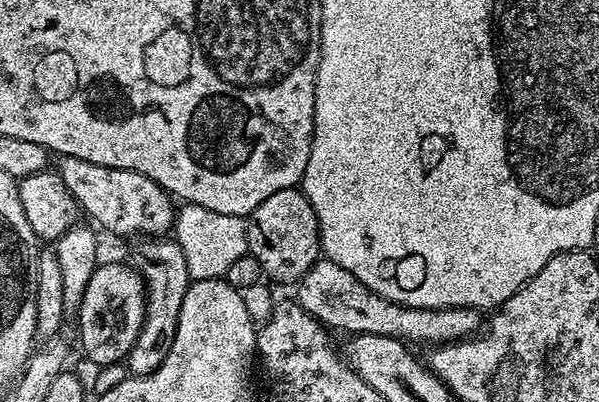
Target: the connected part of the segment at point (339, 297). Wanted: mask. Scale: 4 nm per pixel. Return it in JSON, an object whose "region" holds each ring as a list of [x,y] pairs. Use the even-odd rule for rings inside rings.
{"region":[[[319,258],[303,274],[301,280],[297,281],[297,288],[296,302],[300,307],[308,310],[308,314],[326,325],[327,329],[339,328],[345,334],[384,334],[411,345],[437,346],[468,340],[471,336],[477,336],[484,327],[483,313],[476,308],[427,310],[385,300],[380,294],[368,290],[368,286],[364,286],[356,274],[348,274],[344,266],[336,266],[336,262],[325,258]]]}

